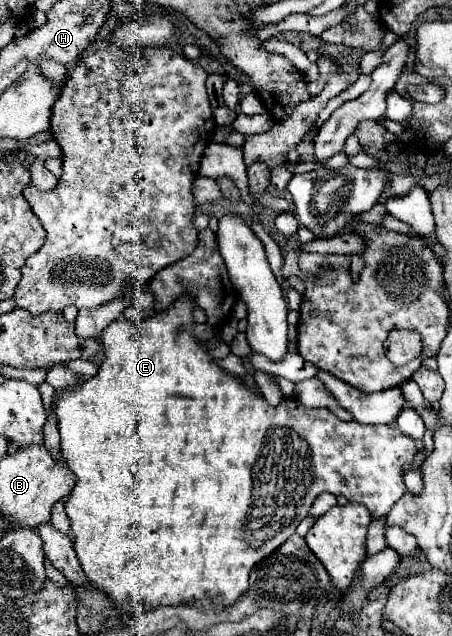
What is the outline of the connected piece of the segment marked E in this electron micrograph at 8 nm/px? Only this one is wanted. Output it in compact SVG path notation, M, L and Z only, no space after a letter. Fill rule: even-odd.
M186 290L182 298L176 298L170 308L154 313L146 320L132 322L130 320L116 320L112 322L100 336L104 348L104 362L98 368L98 374L80 382L74 388L66 388L56 396L54 412L58 418L58 430L62 436L62 456L66 458L68 466L76 474L78 482L72 492L64 500L66 514L72 524L74 532L74 550L78 560L88 576L88 580L98 586L98 590L106 592L112 602L122 612L130 612L132 616L140 616L158 606L178 606L178 604L196 604L196 606L230 606L238 600L240 594L248 590L248 574L256 562L270 556L282 542L286 542L294 532L296 526L308 516L308 508L316 500L318 494L344 494L350 502L364 504L374 520L384 518L390 508L406 494L406 486L402 480L404 470L412 462L416 454L414 440L404 436L394 426L364 426L354 420L340 420L328 408L308 408L296 398L282 398L278 406L270 406L260 392L250 390L238 376L228 374L220 368L210 352L200 346L194 338L192 330L196 326L192 312L194 312L194 294Z

